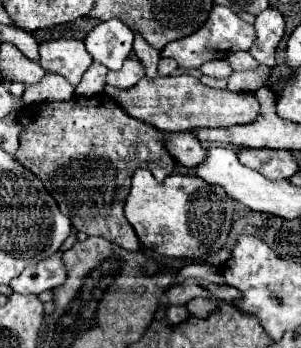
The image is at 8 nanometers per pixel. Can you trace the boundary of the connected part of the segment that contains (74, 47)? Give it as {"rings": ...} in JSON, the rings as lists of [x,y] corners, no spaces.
{"rings":[[[55,39],[39,45],[39,59],[45,71],[63,75],[71,85],[77,85],[83,73],[93,63],[85,51],[83,41],[77,39]]]}

